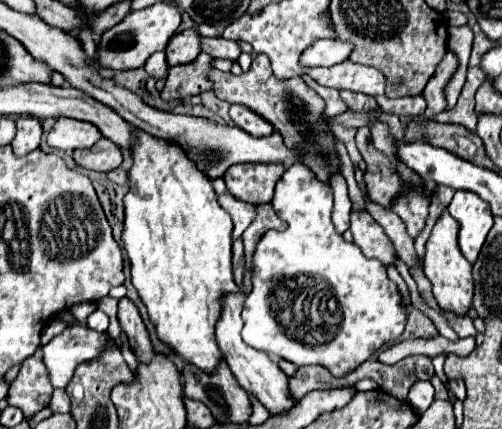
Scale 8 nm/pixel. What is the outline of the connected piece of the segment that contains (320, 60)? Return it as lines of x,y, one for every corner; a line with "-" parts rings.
338,38
330,40
316,40
312,42
300,56
300,64
306,68
316,68
316,66
332,66
338,62
344,62
352,52
352,44
342,42

